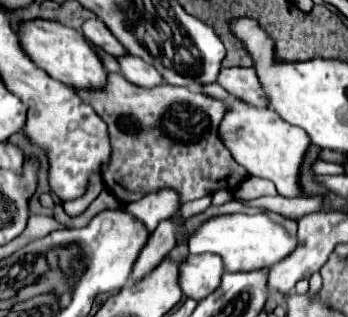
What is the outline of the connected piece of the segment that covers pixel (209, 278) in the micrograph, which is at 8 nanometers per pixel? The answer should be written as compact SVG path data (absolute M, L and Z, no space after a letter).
M202 253L182 259L182 267L178 267L178 273L178 285L182 287L182 293L198 301L218 287L220 277L224 275L224 267L218 255Z

